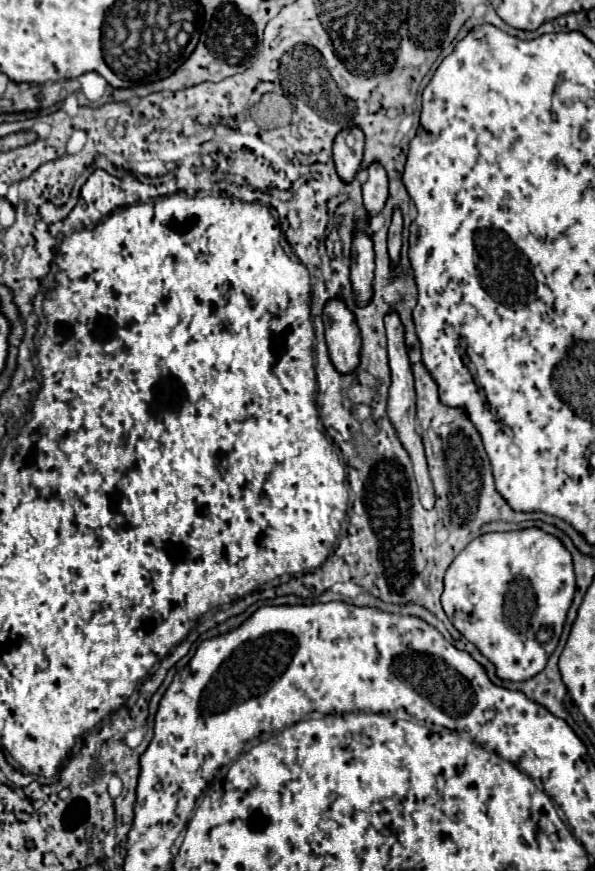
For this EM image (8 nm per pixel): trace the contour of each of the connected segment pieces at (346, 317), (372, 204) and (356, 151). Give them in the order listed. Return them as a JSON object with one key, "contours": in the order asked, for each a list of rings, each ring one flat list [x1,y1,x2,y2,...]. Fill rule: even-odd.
{"contours":[[[332,297,326,301,324,311,324,329,326,329,326,343,330,351,330,359,334,367,342,373,356,371,360,359,360,329,356,319,344,299]],[[372,163,368,169,368,179,362,185,362,195,364,195,364,209,368,215,380,213,386,197,388,197,388,177,386,171,380,163]],[[360,127,344,129,334,139,334,163,336,171,344,181,352,181,360,169,364,149,364,133]]]}

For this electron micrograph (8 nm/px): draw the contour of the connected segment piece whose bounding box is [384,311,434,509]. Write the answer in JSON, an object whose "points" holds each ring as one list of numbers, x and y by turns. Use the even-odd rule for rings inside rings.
{"points":[[392,311,384,317,384,325,386,325,386,337,388,337,388,359,390,359,390,369,392,369,392,385,390,385,390,391,388,391,388,417,398,431,402,445,410,453,416,483,418,483,418,489,420,489,420,501,426,509,432,509,434,507,434,487,432,487,432,481,430,481,430,475,428,475,428,463,426,463,426,455,424,455,422,437,416,431,418,429,418,423,416,423,416,393,414,393,414,377,412,377,410,361,408,361,408,351,406,351,406,343,404,343,404,325,400,321,400,315,396,315,396,311]]}

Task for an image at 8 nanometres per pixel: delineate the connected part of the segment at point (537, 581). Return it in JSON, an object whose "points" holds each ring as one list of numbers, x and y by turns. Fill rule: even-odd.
{"points":[[538,529,494,531,476,537,448,567,442,607,452,625,494,665,500,679,526,681,540,673,558,645,576,589,566,545]]}

